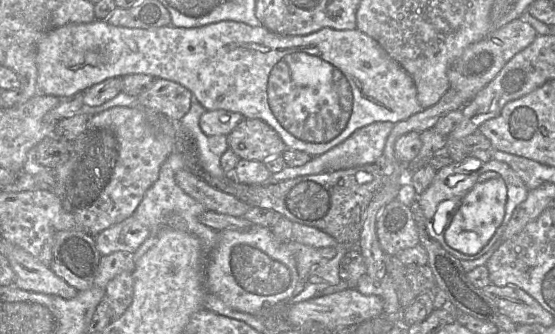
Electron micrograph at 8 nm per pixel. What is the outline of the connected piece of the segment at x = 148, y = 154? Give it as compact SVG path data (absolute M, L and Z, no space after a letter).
M115 107L97 113L89 118L88 124L84 131L73 141L71 141L71 152L68 159L55 169L56 182L53 188L53 192L61 200L64 209L73 215L79 230L91 236L96 236L103 230L124 221L134 214L146 191L157 180L161 166L167 160L169 155L176 149L176 126L177 123L170 120L163 113L144 107Z

